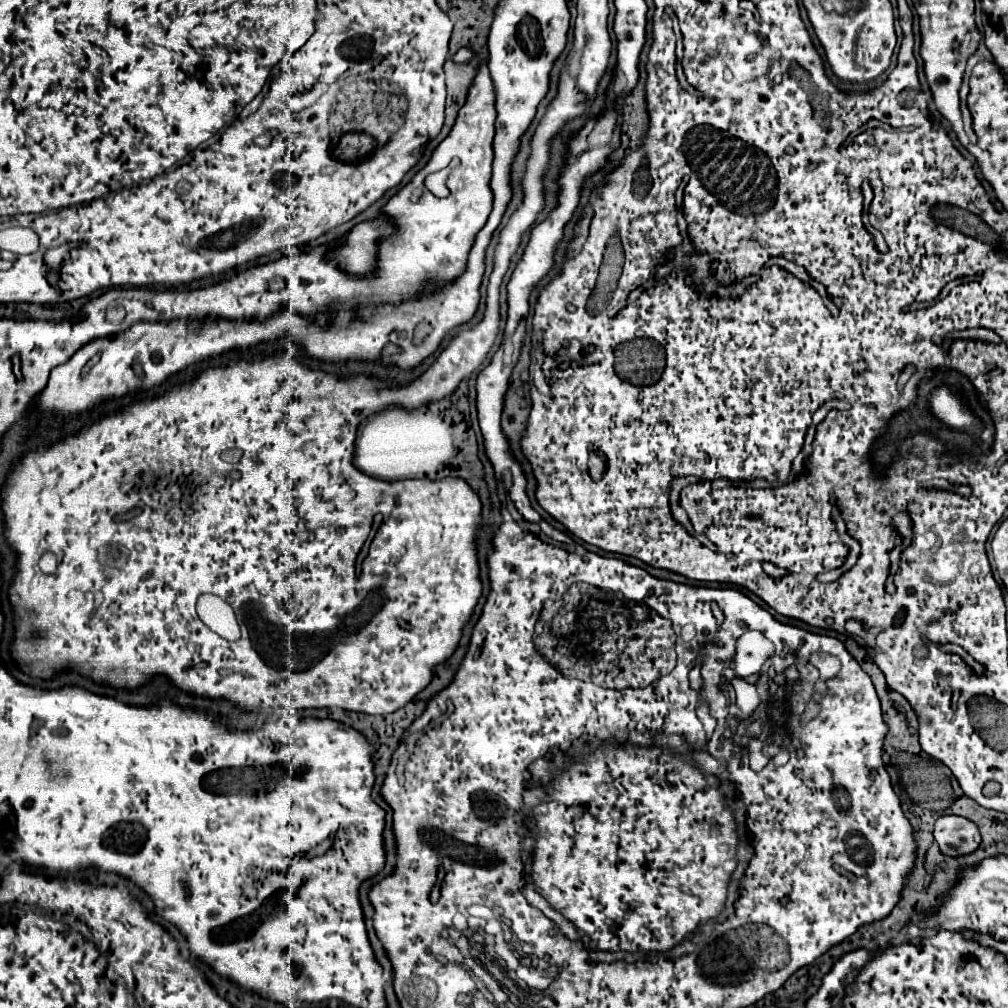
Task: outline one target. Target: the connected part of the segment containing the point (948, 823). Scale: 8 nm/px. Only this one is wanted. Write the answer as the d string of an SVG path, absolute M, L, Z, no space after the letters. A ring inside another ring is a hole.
M940 816L934 828L934 838L940 846L940 852L952 858L978 850L982 842L978 826L962 816Z

